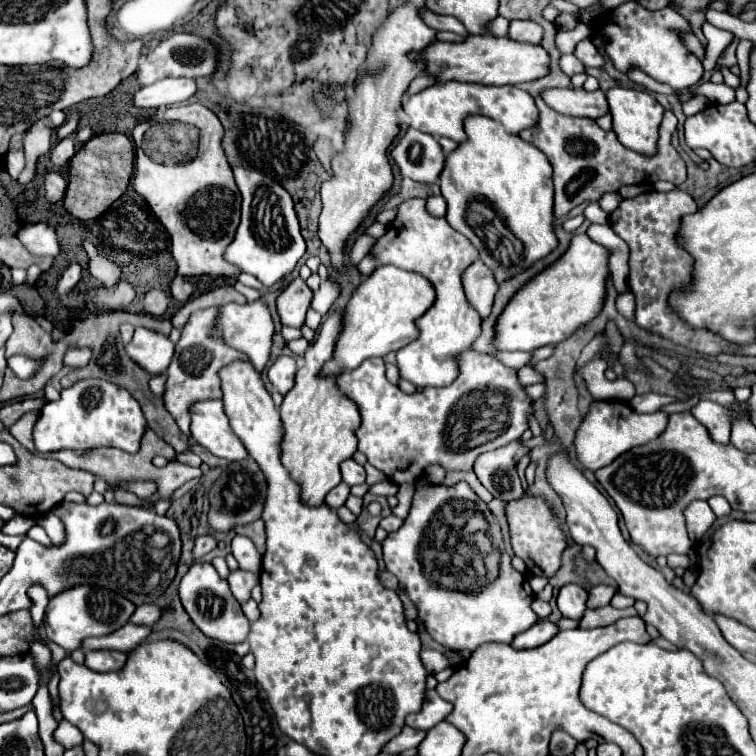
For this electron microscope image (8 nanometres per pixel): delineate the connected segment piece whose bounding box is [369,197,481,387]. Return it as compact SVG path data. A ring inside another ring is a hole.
M409 197L399 203L397 217L387 227L387 233L371 247L369 255L377 261L377 265L395 265L399 269L419 273L435 287L435 303L415 321L419 337L397 351L397 365L401 377L411 381L415 387L445 387L457 377L457 353L469 349L481 331L481 317L467 301L463 289L463 273L479 257L479 253L465 235L457 233L447 223L447 219L431 217L425 205L427 201L419 197Z

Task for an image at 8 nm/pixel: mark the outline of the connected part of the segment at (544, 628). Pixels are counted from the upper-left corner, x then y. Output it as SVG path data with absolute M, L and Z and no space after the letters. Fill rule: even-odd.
M537 621L531 629L519 633L513 641L511 641L511 647L513 649L535 649L535 647L541 647L545 645L555 633L557 633L557 625L551 623L551 621Z

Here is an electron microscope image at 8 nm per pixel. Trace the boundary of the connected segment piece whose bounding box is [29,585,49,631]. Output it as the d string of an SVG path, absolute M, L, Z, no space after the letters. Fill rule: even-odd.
M39 585L31 587L31 589L29 589L29 595L31 595L31 599L33 599L33 607L31 607L33 625L35 625L37 631L39 631L39 627L41 627L43 621L43 613L45 613L45 607L47 607L47 603L49 603L49 597L47 597L47 591L45 591L43 587L39 587Z

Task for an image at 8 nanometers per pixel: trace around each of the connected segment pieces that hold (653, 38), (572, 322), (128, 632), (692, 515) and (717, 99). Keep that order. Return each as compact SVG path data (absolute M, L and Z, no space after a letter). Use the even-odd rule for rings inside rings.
M627 1L609 11L603 21L593 21L591 29L593 35L605 37L607 43L603 45L603 51L621 73L629 73L637 67L655 81L671 85L675 91L697 85L703 75L701 61L685 47L681 37L681 33L691 33L691 23L669 7L649 11L637 1Z
M585 233L573 235L569 249L511 297L495 321L493 347L497 351L535 351L539 347L565 341L577 329L577 325L585 325L585 321L589 321L589 317L601 309L607 275L609 269L605 249L589 241Z
M127 623L125 627L103 635L103 637L91 637L81 643L83 651L93 651L93 649L115 649L115 651L131 651L137 647L137 643L145 641L145 637L151 633L147 627L139 627L133 623Z
M693 501L687 509L685 509L685 521L687 521L687 531L691 541L697 541L703 537L703 533L711 527L711 523L717 517L711 515L711 507L707 501Z
M705 81L701 83L699 87L695 87L699 93L697 95L703 95L709 99L709 103L731 103L735 101L735 89L727 87L725 83L711 83L711 81Z

